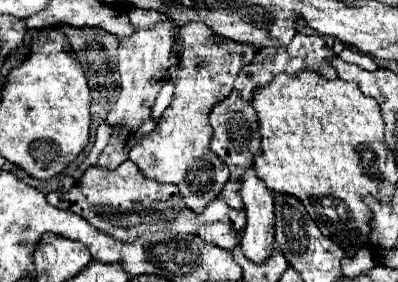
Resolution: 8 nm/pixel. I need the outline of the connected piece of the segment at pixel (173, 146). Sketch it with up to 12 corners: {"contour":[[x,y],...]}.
{"contour":[[179,28],[173,102],[129,152],[201,212],[229,180],[207,116],[255,56]]}

